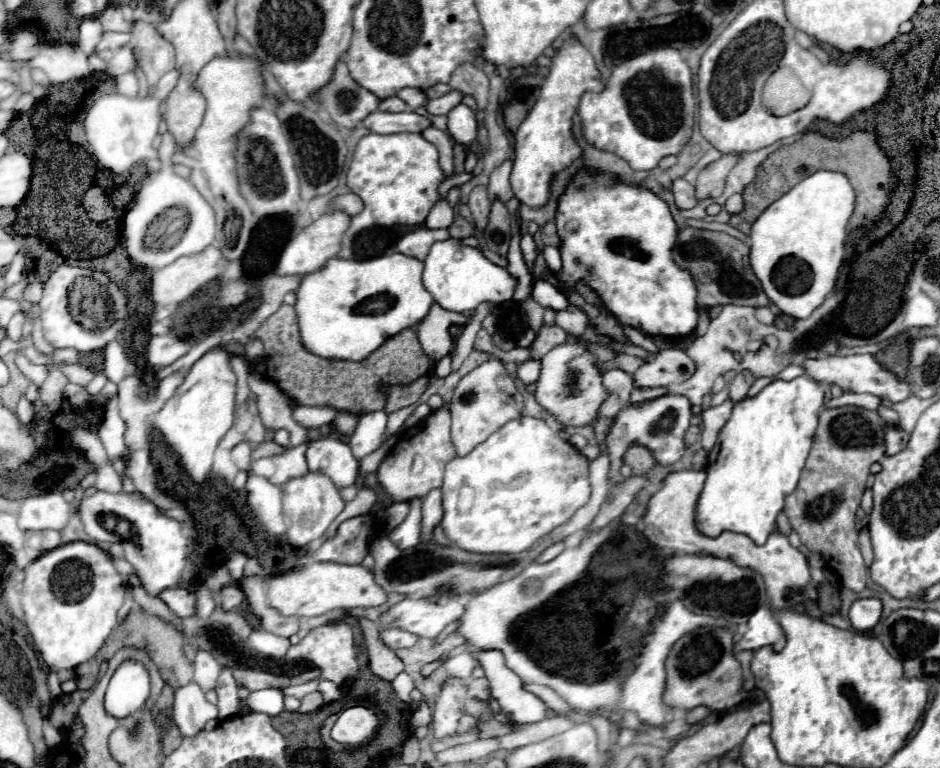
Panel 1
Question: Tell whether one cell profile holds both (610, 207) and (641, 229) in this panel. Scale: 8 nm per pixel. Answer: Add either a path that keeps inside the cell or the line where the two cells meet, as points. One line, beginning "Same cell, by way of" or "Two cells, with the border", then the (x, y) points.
Same cell, by way of (624, 221)

